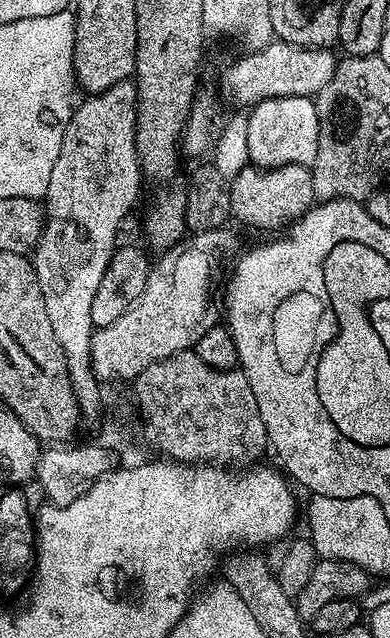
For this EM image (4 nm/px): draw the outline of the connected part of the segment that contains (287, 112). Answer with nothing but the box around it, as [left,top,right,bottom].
[246,97,318,169]

